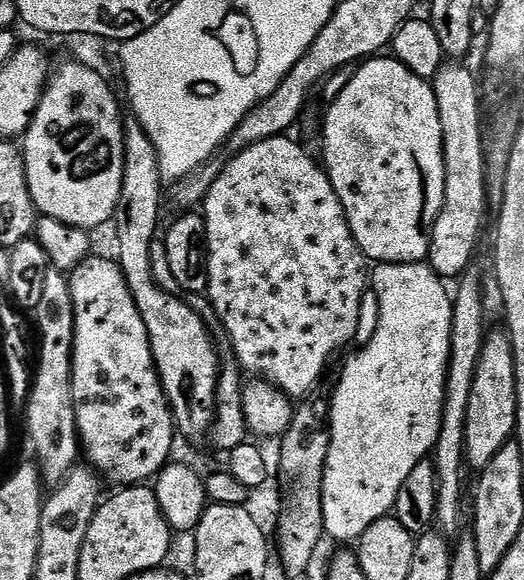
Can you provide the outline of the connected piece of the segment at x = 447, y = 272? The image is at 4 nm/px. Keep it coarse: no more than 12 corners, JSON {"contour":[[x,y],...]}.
{"contour":[[448,181],[430,230],[430,266],[455,279],[471,267],[486,182]]}

